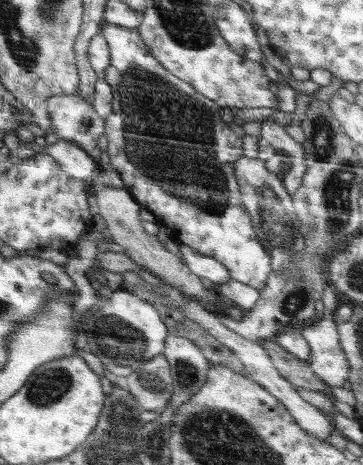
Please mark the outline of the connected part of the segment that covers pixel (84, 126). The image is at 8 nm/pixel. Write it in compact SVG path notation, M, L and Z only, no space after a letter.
M78 92L44 100L49 112L51 130L59 139L80 145L96 162L100 159L98 138L105 132L105 122Z

